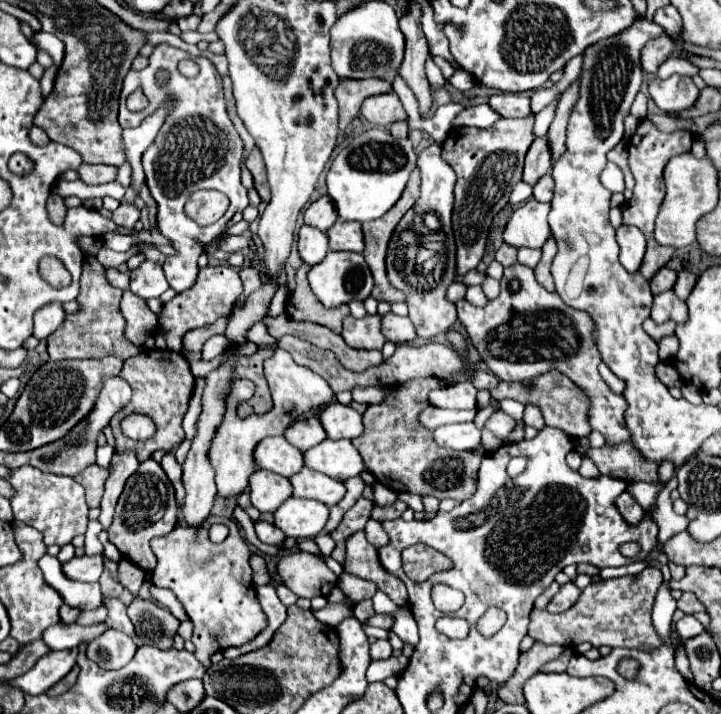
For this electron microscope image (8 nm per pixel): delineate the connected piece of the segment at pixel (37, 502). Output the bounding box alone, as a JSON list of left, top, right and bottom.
[6,466,88,546]

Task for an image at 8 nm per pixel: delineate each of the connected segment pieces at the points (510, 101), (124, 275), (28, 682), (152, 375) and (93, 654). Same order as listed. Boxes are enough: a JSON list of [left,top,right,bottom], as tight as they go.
[[490,94,534,118],[106,268,130,290],[10,648,78,696],[110,350,194,460],[88,628,136,670]]

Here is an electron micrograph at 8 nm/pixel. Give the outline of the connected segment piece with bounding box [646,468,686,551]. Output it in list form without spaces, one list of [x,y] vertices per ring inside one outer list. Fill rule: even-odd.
[[[675,468],[673,472],[673,478],[666,484],[662,492],[658,492],[656,496],[656,504],[652,510],[646,510],[646,514],[650,514],[654,518],[654,522],[658,524],[658,538],[660,544],[660,550],[663,551],[666,540],[670,540],[674,534],[682,532],[686,528],[686,518],[684,516],[678,516],[674,510],[672,510],[672,500],[670,500],[670,493],[677,488],[677,472],[679,468]]]

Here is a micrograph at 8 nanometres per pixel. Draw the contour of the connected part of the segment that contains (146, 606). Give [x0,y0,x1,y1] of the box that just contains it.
[128,596,180,650]

